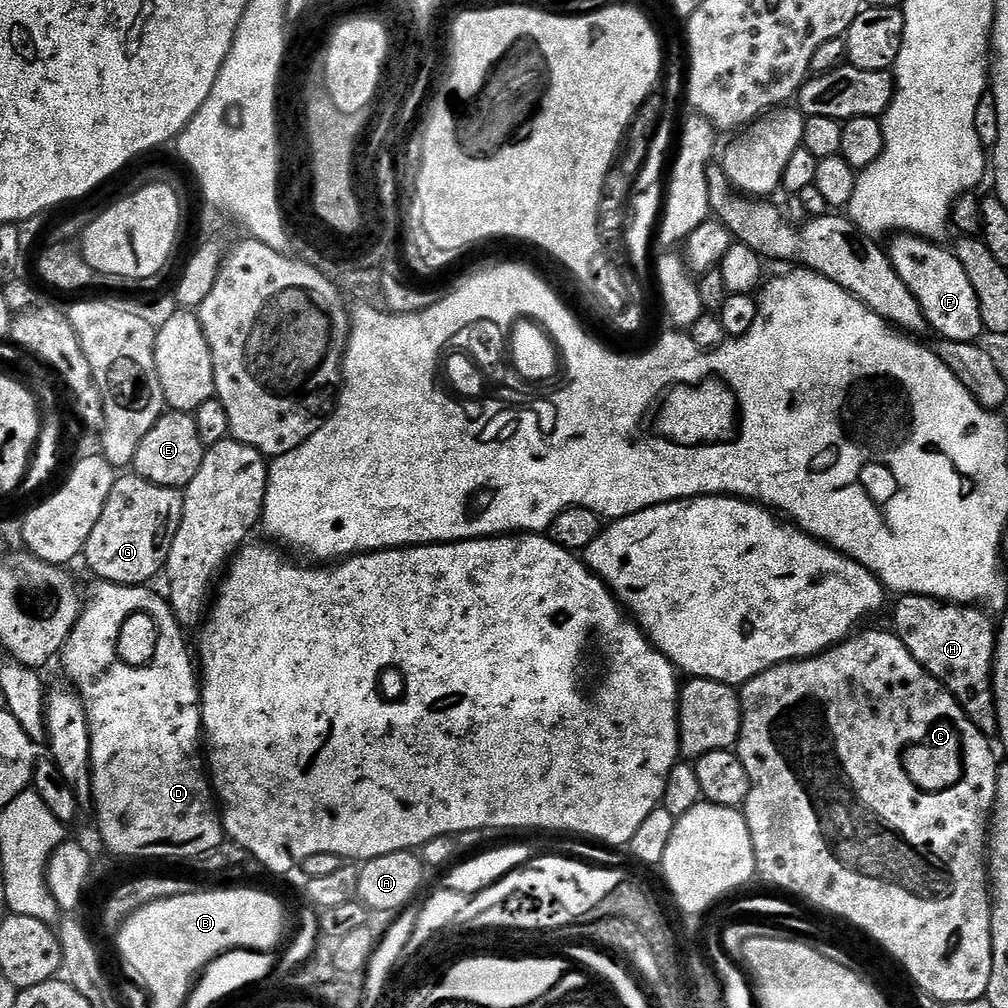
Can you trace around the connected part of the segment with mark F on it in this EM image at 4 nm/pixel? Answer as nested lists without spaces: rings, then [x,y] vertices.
[[[896,234],[891,240],[892,245],[886,248],[888,257],[902,282],[918,300],[918,306],[922,306],[929,329],[936,331],[937,337],[954,342],[979,341],[984,327],[978,310],[978,294],[974,294],[974,286],[970,286],[970,278],[966,278],[966,270],[962,270],[955,251],[948,249],[947,252],[943,243],[926,240],[923,236]]]

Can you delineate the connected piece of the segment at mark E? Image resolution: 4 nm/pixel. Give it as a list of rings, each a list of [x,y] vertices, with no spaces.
[[[168,410],[158,418],[158,422],[154,422],[150,434],[142,438],[130,468],[135,475],[149,480],[151,484],[183,490],[188,487],[194,474],[198,474],[198,466],[202,466],[205,451],[206,445],[202,442],[195,415],[190,412]]]

